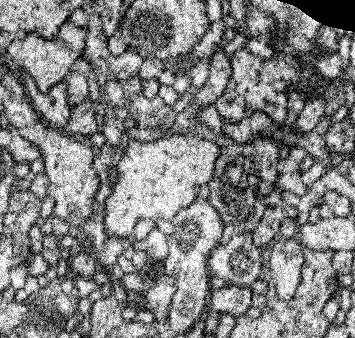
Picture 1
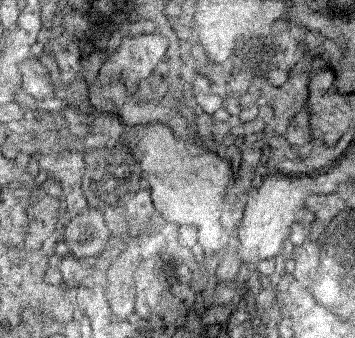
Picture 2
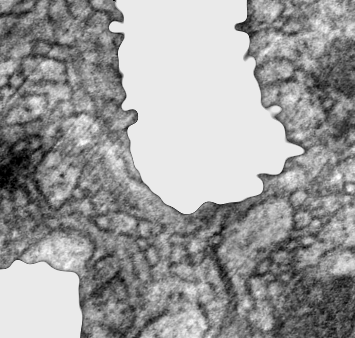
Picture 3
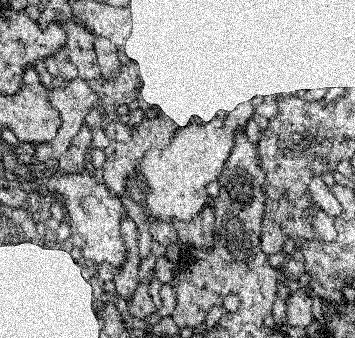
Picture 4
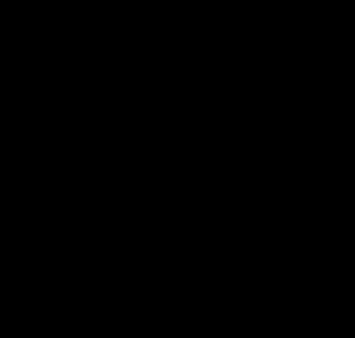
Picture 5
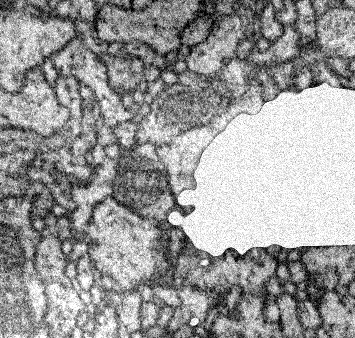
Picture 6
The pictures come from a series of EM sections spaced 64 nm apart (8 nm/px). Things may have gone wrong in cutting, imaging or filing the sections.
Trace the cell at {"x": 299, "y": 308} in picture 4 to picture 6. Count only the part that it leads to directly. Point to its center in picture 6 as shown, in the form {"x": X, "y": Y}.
{"x": 311, "y": 318}

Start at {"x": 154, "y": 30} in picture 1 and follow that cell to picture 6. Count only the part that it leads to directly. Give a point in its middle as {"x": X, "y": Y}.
{"x": 159, "y": 24}

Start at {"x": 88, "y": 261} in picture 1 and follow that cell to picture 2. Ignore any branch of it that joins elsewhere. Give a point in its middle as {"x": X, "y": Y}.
{"x": 223, "y": 293}

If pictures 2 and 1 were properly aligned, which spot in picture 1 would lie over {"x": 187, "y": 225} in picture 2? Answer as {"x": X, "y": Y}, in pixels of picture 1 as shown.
{"x": 148, "y": 218}

